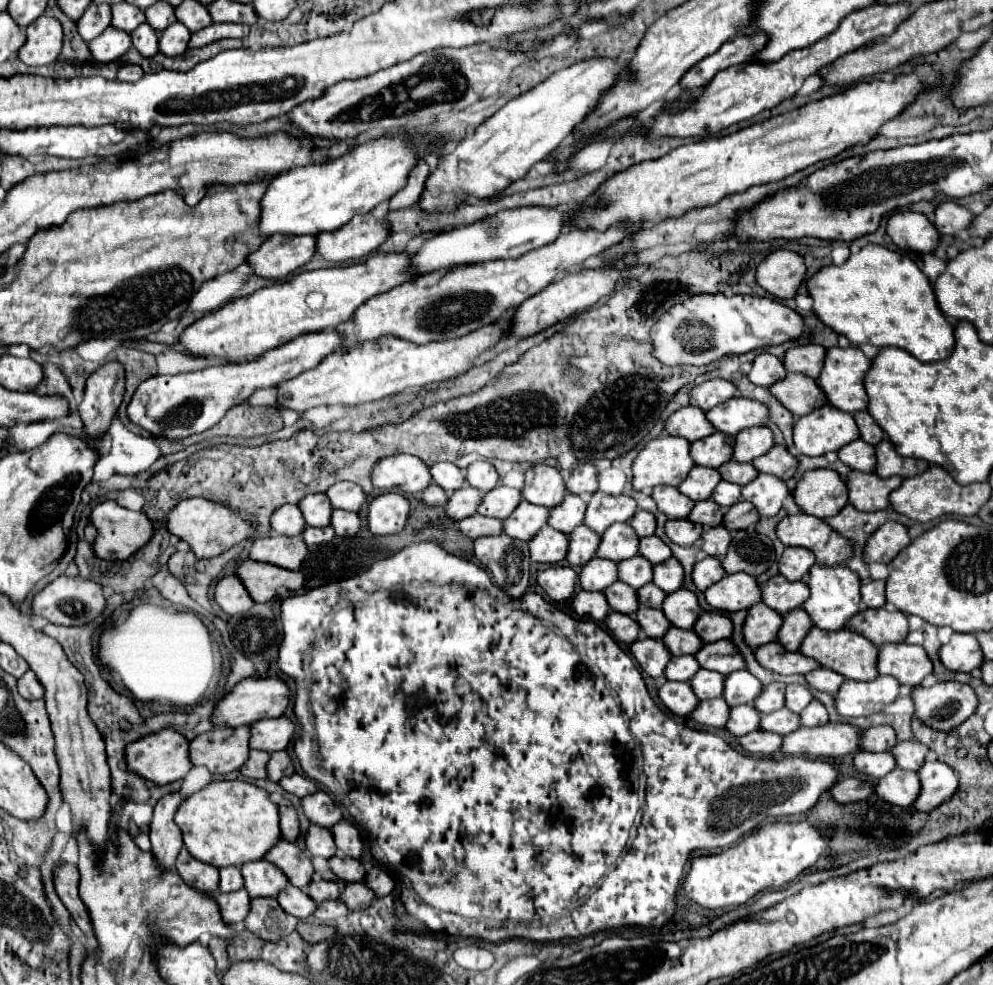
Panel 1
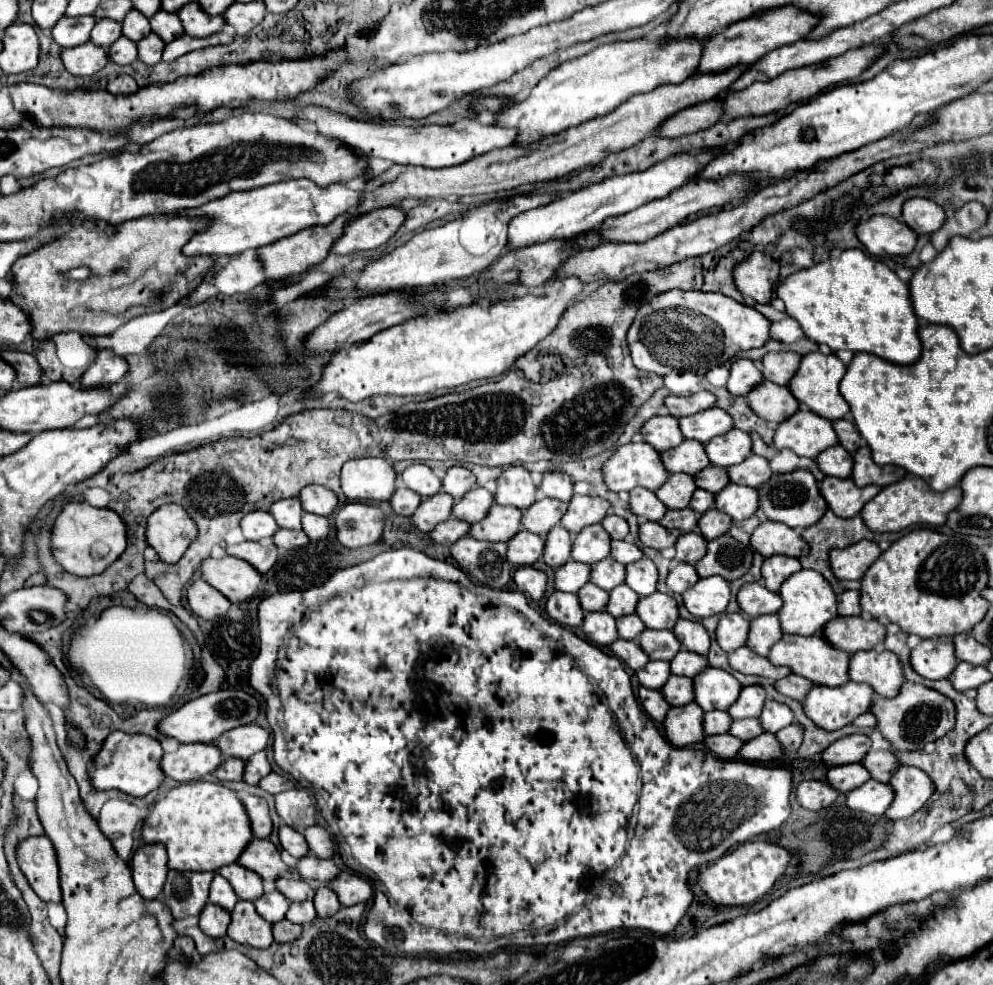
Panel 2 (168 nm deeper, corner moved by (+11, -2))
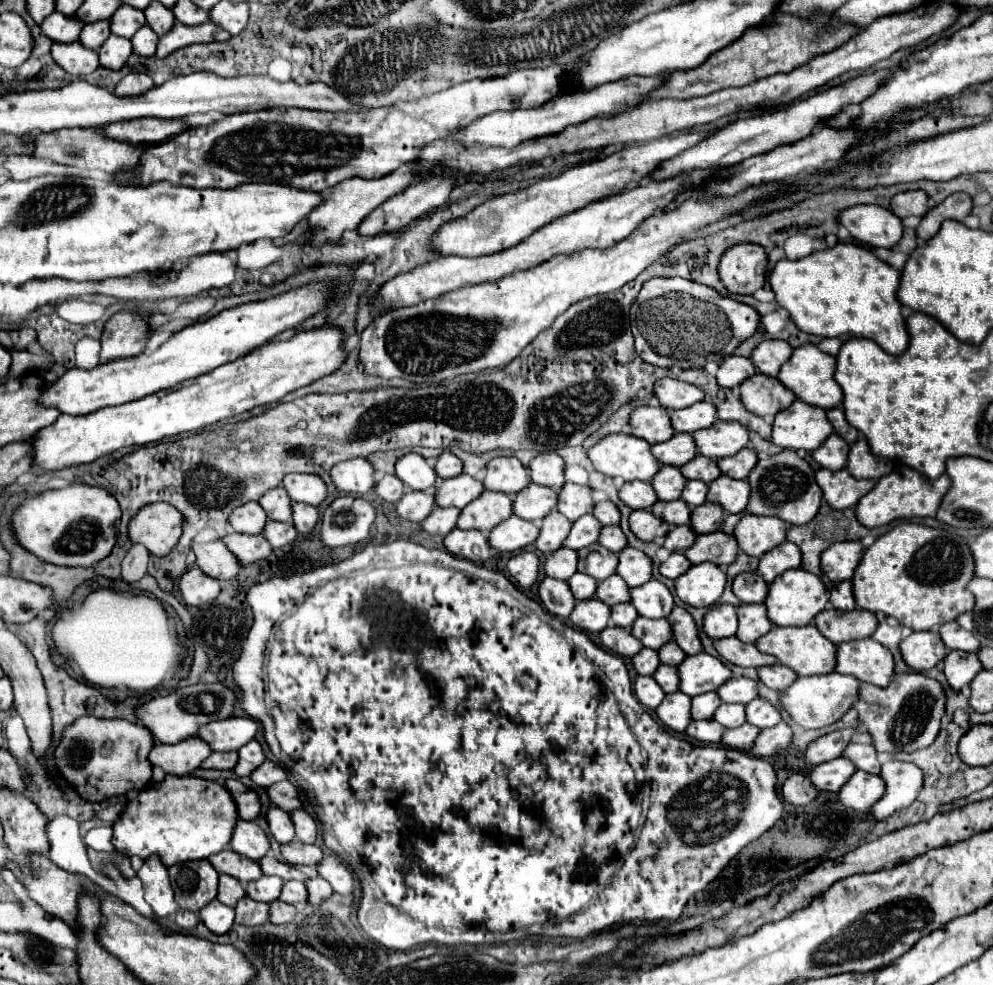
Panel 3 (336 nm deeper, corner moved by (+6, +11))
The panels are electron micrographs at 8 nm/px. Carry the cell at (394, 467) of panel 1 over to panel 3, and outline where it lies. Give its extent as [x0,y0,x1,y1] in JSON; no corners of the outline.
[331,458,373,496]

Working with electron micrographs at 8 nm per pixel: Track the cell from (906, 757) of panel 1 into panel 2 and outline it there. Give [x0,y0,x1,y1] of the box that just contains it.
[862,751,900,781]

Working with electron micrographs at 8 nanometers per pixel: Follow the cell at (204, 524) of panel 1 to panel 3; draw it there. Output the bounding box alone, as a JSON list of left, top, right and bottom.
[129,502,183,556]

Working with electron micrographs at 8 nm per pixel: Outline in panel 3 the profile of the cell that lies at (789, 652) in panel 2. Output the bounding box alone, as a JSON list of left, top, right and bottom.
[755,626,837,676]

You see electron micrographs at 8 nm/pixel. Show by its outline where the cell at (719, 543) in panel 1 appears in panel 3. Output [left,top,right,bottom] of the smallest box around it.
[663,526,695,552]

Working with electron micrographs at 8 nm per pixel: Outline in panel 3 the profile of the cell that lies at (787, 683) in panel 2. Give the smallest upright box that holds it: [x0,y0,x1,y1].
[757,664,797,692]

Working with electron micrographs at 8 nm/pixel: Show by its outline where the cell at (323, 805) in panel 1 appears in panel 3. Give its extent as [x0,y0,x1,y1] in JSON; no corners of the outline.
[267,780,301,812]

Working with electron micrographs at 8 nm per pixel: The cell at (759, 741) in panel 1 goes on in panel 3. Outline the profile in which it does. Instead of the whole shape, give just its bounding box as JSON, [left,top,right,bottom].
[685,720,723,744]

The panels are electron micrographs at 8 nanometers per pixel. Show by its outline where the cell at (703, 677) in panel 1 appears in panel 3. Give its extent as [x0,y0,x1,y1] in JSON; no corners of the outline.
[653,664,679,694]

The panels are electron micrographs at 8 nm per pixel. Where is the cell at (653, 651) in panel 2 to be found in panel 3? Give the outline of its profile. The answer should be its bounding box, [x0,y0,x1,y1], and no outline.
[629,618,673,650]

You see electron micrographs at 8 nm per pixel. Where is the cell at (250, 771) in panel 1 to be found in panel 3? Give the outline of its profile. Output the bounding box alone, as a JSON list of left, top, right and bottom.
[201,752,237,770]

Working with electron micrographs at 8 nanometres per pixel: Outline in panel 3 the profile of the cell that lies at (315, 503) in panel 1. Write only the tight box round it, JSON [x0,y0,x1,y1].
[259,486,291,522]

